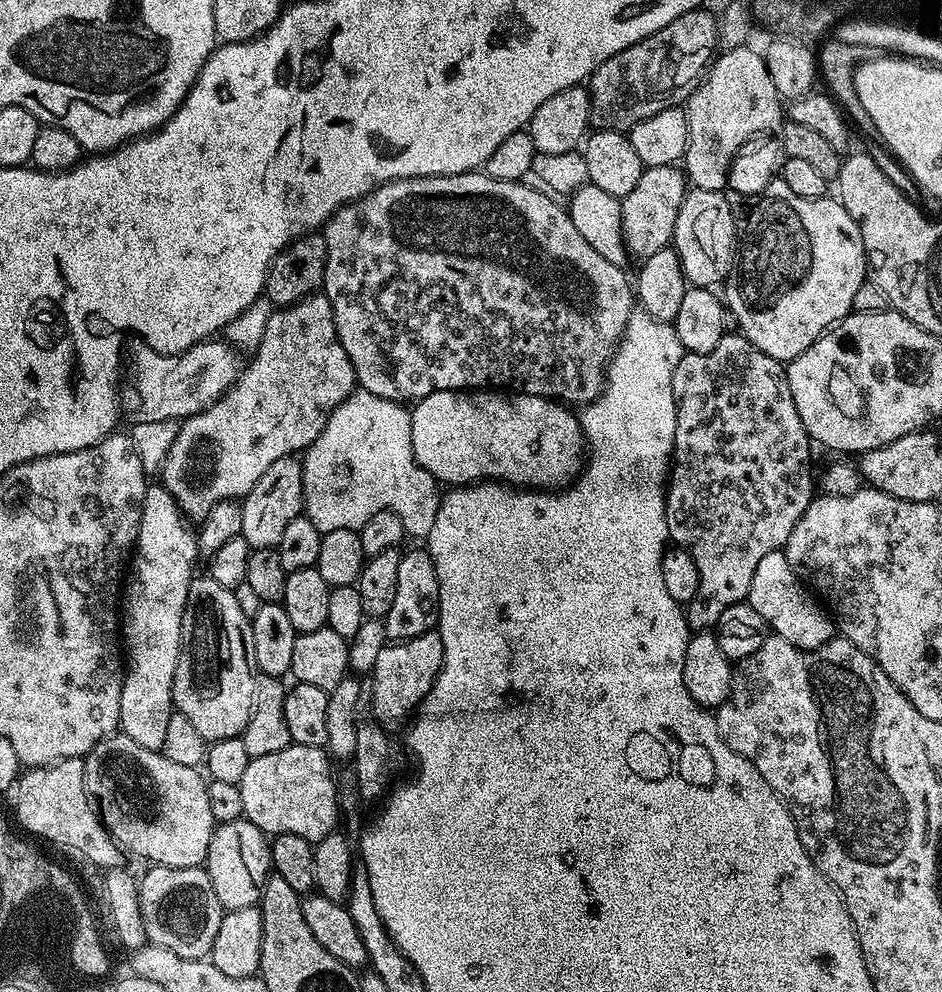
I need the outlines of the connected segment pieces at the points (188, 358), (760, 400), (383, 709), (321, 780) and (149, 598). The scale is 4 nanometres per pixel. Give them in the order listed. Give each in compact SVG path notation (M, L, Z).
M220 338L203 340L200 344L190 346L176 356L167 356L161 352L155 352L155 350L147 346L139 347L133 350L132 361L129 364L127 361L126 380L128 376L128 389L125 392L123 389L122 392L122 408L123 411L124 408L128 411L129 421L132 424L158 422L164 426L169 422L179 422L186 419L187 416L198 414L210 407L239 378L242 371L242 360L240 364L241 353Z
M726 334L710 354L685 352L674 366L672 393L676 429L664 517L669 541L686 549L698 566L698 594L686 605L688 627L697 633L715 629L726 606L747 601L758 562L766 554L781 551L790 530L798 526L798 518L814 498L814 444L806 426L802 426L802 418L798 418L785 365L770 354L762 354L743 334Z
M435 632L418 634L409 640L397 640L384 645L370 673L372 712L377 724L385 730L393 730L399 724L407 725L413 719L421 702L430 694L436 675L442 666L442 638Z
M294 743L286 750L278 750L278 754L251 757L239 782L243 819L272 836L298 834L298 838L313 842L326 838L326 834L337 831L336 819L342 816L338 780L332 777L331 763L324 748Z
M153 483L142 498L138 538L130 557L130 571L122 584L122 611L118 616L118 632L126 657L119 731L134 738L138 746L146 746L146 750L161 751L166 742L166 726L170 726L174 711L172 687L174 670L178 670L182 614L196 560L193 525L180 513L178 502L174 502L163 483Z

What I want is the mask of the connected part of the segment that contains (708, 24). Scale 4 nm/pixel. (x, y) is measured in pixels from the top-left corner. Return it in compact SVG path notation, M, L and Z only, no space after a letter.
M701 6L674 18L674 22L662 26L662 30L634 42L634 46L626 46L626 50L606 58L602 66L593 70L586 84L590 98L590 124L593 129L627 133L638 122L650 118L650 114L658 114L658 110L667 108L679 108L687 101L692 89L711 65L718 48L717 17L711 16L706 8Z

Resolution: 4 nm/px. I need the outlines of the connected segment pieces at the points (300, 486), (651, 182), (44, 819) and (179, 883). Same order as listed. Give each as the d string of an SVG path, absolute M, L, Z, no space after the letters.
M296 456L278 458L278 462L273 462L266 469L266 474L254 482L254 490L250 490L248 495L243 497L240 509L242 510L242 530L240 535L246 538L248 545L253 548L274 548L278 542L282 542L282 534L286 530L289 522L294 522L294 518L304 511L304 483L302 482L303 463Z
M675 164L645 168L642 178L630 194L620 200L622 214L622 238L624 247L641 261L650 258L650 254L669 247L674 234L674 222L678 222L678 210L688 191L687 179L683 171Z
M81 757L66 758L59 760L57 764L46 764L42 768L28 768L17 779L15 792L14 820L29 837L41 836L52 844L73 848L78 855L85 856L92 864L97 864L100 870L118 868L125 863L125 853L104 829L104 821L100 819L100 813L92 797L88 795Z
M157 864L147 870L138 880L140 917L148 935L147 943L174 950L183 960L211 957L214 938L226 910L218 902L218 894L214 894L214 882L210 882L207 867L167 868Z

